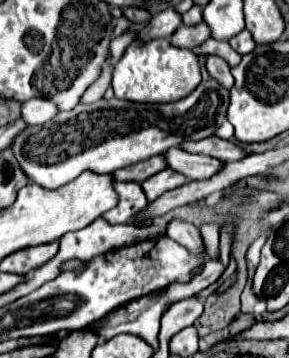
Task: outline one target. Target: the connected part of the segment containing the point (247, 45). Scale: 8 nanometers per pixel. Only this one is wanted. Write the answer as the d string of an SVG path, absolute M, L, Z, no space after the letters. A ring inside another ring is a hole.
M247 30L239 32L239 36L233 36L233 38L229 40L229 44L231 44L231 48L235 48L239 54L247 54L247 52L251 52L251 50L255 48L255 40L251 40L251 32L247 32Z

